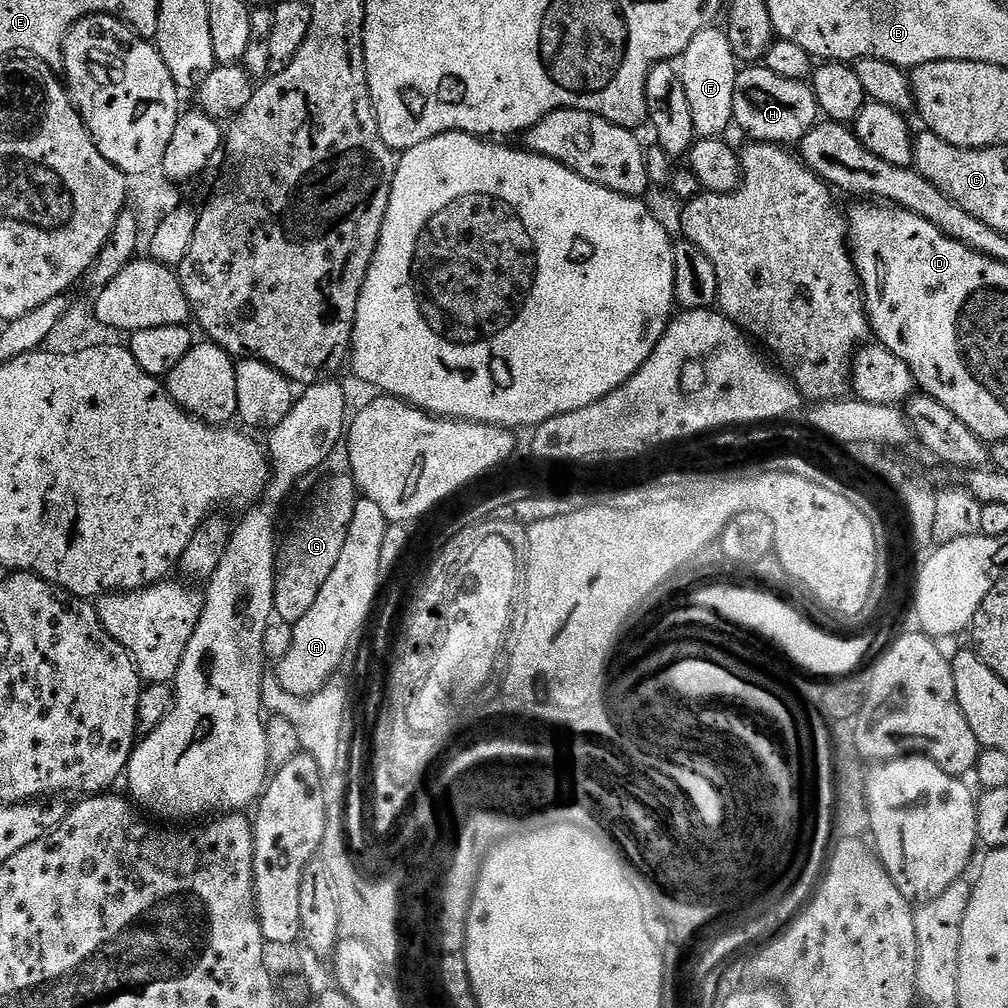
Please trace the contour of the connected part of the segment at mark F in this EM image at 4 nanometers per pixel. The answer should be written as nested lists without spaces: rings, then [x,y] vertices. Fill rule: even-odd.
[[[723,27],[703,28],[686,46],[679,65],[682,86],[686,86],[686,99],[690,101],[690,114],[694,114],[694,130],[700,138],[720,138],[734,124],[734,90],[738,61],[730,50],[730,38]]]

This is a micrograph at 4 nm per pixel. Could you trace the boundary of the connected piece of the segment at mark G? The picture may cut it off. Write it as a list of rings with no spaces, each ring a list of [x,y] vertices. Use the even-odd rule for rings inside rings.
[[[330,476],[315,492],[302,520],[293,528],[285,544],[281,545],[277,559],[275,602],[273,611],[278,620],[291,626],[300,621],[314,606],[322,586],[330,578],[346,544],[354,506],[358,499],[355,480],[347,476]]]

